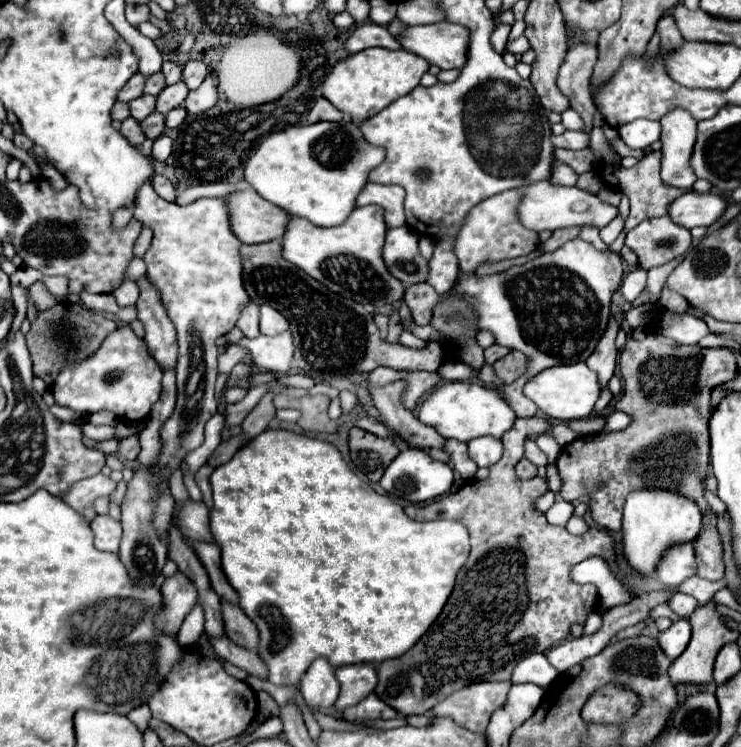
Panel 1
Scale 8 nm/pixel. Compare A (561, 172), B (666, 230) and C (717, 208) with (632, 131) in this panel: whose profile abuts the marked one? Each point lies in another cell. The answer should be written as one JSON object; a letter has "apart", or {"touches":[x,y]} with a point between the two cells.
{"A":"apart","B":"apart","C":"apart"}

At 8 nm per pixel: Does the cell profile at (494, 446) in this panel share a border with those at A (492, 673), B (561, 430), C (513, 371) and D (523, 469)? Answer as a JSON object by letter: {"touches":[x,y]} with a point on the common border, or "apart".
{"A":{"touches":[501,454]},"B":"apart","C":"apart","D":"apart"}

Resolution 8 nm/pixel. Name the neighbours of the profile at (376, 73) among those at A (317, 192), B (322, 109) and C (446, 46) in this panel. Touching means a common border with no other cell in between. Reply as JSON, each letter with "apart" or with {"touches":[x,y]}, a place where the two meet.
{"A":{"touches":[353,120]},"B":{"touches":[334,106]},"C":{"touches":[416,54]}}

